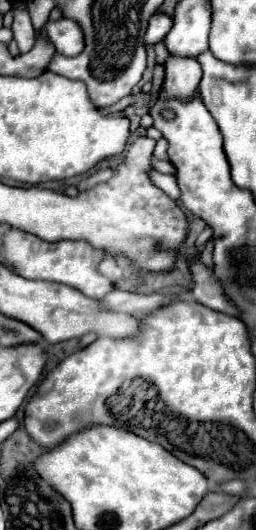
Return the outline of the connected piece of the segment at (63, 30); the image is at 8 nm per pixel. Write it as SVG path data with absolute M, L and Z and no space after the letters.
M61 18L57 22L45 24L47 36L57 48L57 54L63 56L77 56L83 50L83 30L71 18Z

